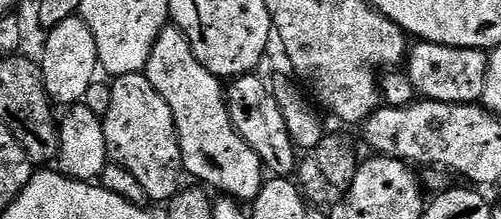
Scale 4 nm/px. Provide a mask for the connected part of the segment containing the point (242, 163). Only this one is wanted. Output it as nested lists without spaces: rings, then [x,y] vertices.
[[[165,27],[150,53],[146,75],[154,83],[154,91],[166,99],[176,120],[180,140],[180,163],[185,174],[197,177],[205,186],[221,189],[221,194],[240,203],[255,201],[266,180],[260,156],[238,133],[228,110],[228,99],[221,78],[215,77],[194,55],[181,29]]]

